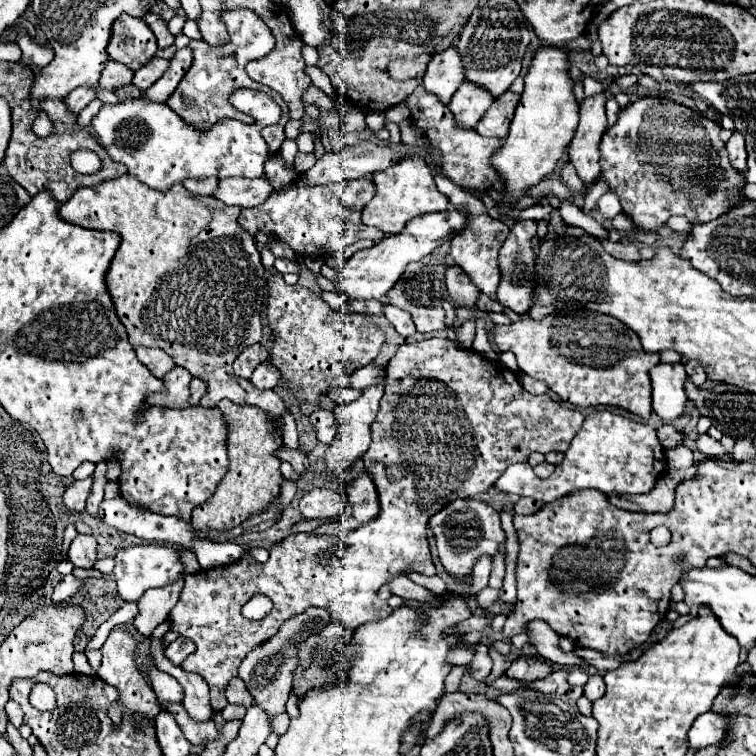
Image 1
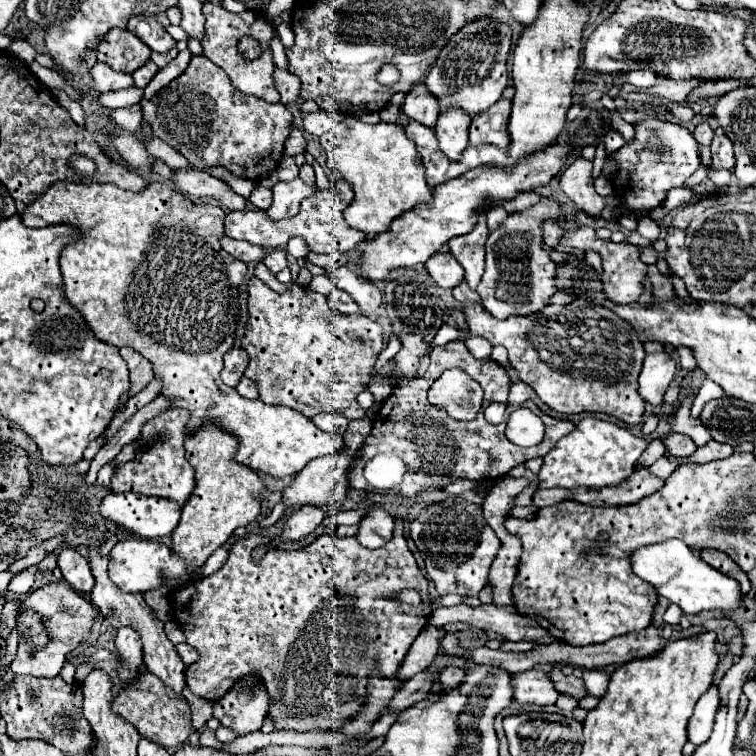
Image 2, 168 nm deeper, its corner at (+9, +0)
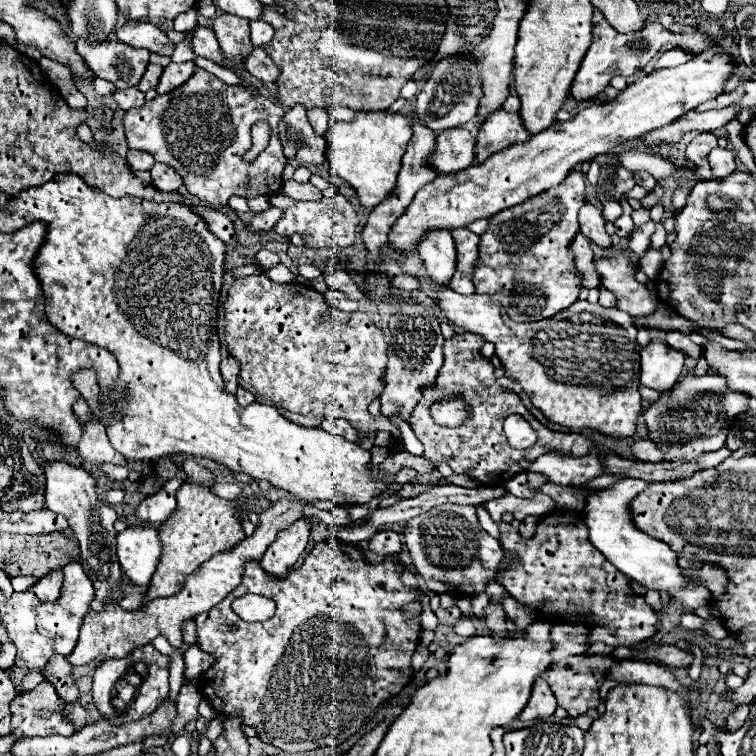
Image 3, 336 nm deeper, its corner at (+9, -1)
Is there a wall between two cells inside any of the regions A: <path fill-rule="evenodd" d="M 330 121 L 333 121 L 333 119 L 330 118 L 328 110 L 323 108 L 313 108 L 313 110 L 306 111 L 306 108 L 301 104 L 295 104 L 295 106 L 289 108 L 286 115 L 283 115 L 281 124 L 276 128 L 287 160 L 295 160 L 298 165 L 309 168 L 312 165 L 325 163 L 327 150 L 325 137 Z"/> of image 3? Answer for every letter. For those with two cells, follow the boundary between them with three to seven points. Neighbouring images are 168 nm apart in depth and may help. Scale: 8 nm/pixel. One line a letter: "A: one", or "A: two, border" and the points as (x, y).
A: two, border (307, 111), (306, 117), (311, 128), (324, 137)

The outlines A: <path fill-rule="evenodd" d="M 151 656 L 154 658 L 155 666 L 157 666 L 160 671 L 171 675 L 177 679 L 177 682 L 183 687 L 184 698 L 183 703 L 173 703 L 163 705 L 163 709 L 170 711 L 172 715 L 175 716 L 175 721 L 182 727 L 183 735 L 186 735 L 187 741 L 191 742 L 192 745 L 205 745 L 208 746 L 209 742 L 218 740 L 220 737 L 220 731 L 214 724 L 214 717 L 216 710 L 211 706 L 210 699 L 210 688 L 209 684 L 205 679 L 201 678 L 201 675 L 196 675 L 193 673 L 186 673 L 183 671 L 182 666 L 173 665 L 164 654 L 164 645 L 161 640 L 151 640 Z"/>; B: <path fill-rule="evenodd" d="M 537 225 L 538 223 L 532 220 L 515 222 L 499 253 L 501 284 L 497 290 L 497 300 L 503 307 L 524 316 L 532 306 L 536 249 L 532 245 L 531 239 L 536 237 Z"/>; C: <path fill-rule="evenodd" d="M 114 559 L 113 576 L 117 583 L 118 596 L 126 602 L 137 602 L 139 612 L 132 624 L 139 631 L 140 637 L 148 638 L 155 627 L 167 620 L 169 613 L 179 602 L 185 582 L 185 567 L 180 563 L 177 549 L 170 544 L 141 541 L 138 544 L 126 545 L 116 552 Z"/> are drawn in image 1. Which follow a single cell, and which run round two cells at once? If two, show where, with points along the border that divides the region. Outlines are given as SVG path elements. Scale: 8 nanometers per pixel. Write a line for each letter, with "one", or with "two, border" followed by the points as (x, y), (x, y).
A: two, border (182, 704), (181, 706), (196, 722), (212, 722)
B: one
C: two, border (183, 574), (172, 582), (149, 588), (138, 601)

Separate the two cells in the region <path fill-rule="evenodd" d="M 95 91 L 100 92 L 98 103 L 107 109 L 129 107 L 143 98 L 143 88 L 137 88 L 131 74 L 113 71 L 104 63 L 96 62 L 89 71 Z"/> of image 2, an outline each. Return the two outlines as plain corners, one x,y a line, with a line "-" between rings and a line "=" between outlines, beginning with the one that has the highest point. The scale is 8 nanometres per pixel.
96,62
96,65
89,71
90,81
95,91
101,93
122,91
135,87
131,74
113,71
104,63
=
131,87
130,89
122,89
122,91
101,93
98,103
101,107
107,109
118,109
129,107
139,102
143,98
143,88

